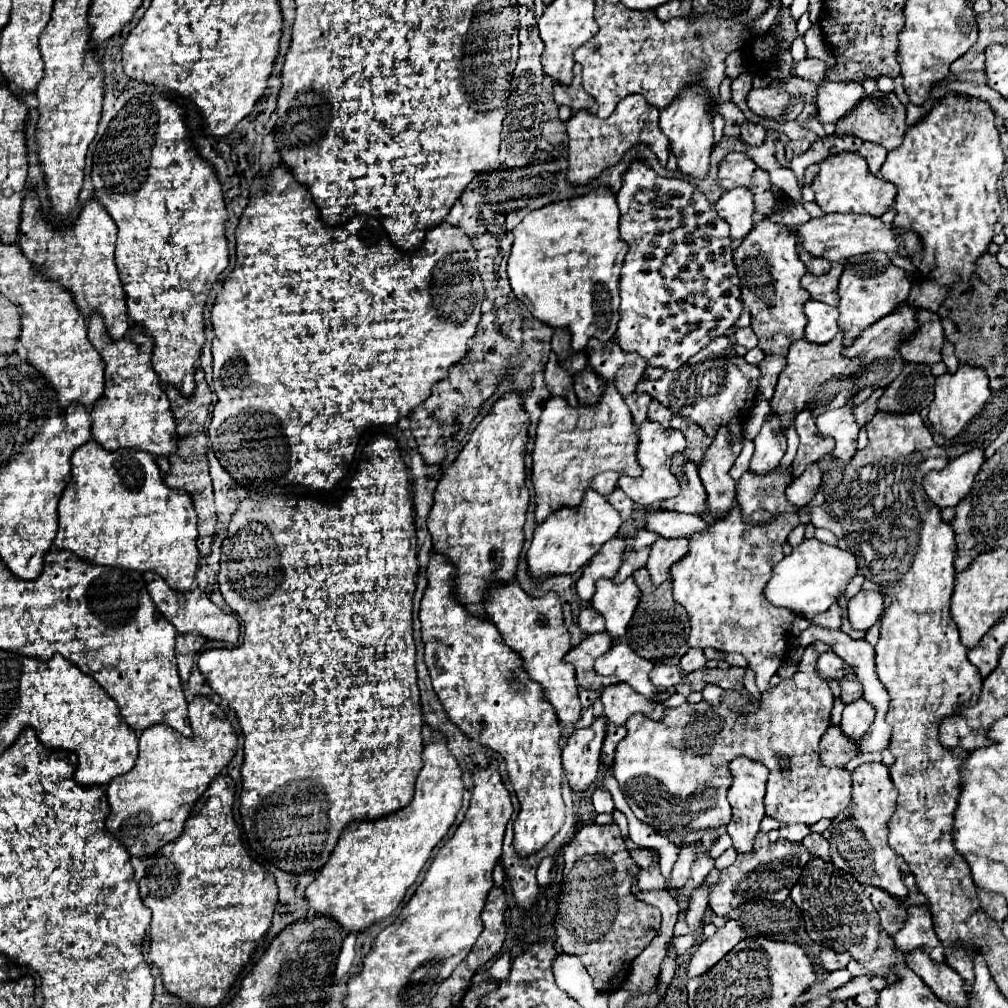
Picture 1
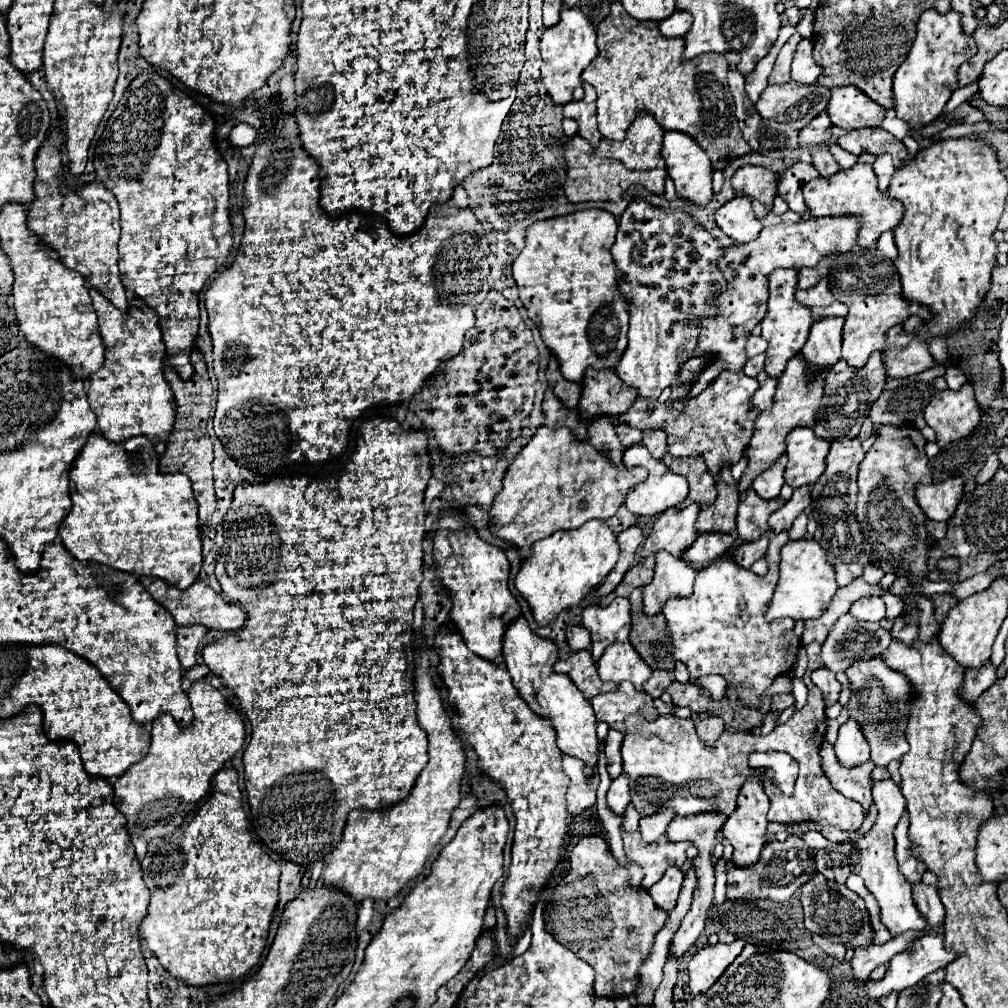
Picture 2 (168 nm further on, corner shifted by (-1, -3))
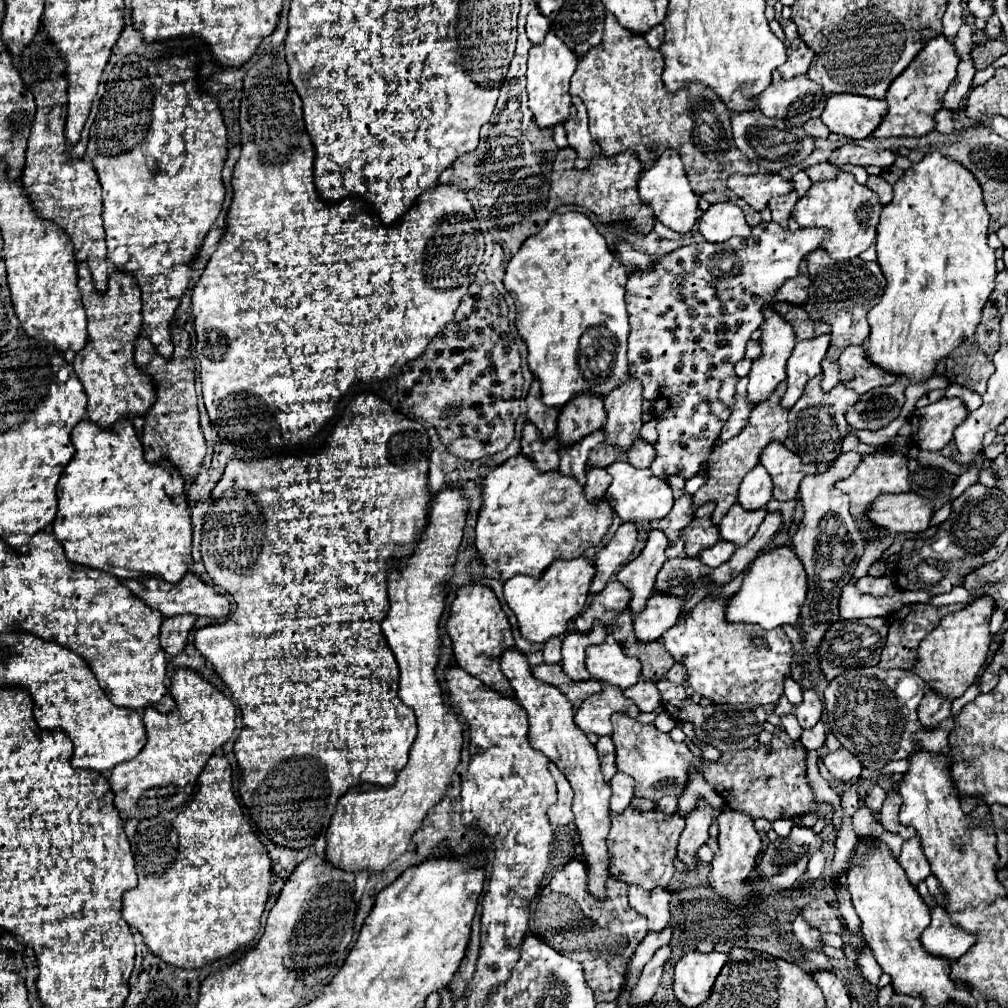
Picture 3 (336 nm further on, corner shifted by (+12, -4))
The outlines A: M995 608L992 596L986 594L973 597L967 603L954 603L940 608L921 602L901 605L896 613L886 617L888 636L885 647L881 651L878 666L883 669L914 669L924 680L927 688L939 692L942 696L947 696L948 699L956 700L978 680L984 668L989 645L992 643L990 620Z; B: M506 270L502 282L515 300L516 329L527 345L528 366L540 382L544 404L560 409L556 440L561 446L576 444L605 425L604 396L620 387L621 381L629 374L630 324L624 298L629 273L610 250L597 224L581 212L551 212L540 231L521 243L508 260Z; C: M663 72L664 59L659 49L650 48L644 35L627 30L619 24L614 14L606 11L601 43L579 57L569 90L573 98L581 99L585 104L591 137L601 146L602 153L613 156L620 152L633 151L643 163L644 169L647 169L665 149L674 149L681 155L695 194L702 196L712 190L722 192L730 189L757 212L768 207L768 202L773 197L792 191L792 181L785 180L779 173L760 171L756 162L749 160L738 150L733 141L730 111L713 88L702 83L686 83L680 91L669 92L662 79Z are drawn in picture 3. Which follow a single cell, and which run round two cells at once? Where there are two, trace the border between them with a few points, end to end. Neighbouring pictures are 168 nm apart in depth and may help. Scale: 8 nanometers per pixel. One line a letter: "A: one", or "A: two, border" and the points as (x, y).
A: two, border (966, 604), (958, 610), (947, 613), (918, 643), (913, 663), (914, 668)
B: two, border (603, 396), (592, 391), (581, 391), (574, 395), (560, 409)
C: two, border (759, 171), (748, 174), (733, 173), (726, 180), (728, 188)

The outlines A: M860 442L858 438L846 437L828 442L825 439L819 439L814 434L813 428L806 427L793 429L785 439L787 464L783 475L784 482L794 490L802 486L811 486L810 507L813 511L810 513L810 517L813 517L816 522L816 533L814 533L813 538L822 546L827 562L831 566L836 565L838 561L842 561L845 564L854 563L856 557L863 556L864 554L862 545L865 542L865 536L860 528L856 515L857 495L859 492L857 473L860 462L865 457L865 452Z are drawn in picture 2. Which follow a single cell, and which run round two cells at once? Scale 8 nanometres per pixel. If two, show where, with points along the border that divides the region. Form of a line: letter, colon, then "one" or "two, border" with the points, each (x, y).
A: two, border (830, 442), (825, 457), (825, 467), (817, 480), (810, 485)

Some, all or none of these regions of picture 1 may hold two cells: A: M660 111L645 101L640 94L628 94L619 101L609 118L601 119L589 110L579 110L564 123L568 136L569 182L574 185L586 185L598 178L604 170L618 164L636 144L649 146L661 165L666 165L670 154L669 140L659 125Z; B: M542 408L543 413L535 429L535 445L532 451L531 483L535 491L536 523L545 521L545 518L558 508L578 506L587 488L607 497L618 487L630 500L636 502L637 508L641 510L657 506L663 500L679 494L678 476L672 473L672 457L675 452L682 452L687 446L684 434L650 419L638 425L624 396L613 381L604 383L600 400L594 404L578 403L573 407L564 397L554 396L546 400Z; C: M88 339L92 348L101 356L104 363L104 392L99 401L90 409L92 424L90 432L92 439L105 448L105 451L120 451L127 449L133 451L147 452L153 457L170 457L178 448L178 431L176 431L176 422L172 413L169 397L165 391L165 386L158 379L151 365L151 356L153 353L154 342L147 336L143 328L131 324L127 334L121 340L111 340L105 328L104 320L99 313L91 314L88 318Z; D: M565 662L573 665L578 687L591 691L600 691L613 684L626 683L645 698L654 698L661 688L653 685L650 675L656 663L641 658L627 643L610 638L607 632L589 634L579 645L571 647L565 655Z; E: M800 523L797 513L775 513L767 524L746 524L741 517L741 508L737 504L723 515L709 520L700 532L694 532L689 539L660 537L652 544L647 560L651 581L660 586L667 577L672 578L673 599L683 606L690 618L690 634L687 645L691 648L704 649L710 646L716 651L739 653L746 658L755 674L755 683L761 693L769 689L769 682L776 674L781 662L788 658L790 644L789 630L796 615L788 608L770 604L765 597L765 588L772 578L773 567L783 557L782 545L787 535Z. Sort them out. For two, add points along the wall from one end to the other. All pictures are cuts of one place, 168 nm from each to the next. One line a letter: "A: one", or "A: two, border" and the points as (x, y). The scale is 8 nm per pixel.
A: one
B: two, border (640, 425), (636, 458), (641, 473), (637, 476), (622, 475), (617, 480), (618, 486)
C: one
D: two, border (615, 641), (594, 662), (593, 666), (599, 673), (603, 675), (611, 674), (619, 681)
E: two, border (688, 539), (687, 551), (669, 569), (669, 575)

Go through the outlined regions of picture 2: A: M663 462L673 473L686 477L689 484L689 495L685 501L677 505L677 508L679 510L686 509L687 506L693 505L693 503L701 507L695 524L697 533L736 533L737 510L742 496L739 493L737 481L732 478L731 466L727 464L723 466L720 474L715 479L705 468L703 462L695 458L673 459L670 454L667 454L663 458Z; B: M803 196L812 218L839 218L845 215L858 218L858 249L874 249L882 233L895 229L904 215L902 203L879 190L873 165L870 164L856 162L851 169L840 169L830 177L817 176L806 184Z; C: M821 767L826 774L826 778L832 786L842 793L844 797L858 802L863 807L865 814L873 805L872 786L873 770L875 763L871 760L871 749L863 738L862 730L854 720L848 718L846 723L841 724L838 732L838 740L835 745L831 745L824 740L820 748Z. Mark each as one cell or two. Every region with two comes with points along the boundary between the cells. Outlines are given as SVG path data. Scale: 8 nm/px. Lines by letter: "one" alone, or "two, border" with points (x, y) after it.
A: two, border (716, 479), (716, 496), (711, 503), (701, 509)
B: one
C: two, border (834, 745), (835, 757), (843, 766), (856, 766), (870, 760)

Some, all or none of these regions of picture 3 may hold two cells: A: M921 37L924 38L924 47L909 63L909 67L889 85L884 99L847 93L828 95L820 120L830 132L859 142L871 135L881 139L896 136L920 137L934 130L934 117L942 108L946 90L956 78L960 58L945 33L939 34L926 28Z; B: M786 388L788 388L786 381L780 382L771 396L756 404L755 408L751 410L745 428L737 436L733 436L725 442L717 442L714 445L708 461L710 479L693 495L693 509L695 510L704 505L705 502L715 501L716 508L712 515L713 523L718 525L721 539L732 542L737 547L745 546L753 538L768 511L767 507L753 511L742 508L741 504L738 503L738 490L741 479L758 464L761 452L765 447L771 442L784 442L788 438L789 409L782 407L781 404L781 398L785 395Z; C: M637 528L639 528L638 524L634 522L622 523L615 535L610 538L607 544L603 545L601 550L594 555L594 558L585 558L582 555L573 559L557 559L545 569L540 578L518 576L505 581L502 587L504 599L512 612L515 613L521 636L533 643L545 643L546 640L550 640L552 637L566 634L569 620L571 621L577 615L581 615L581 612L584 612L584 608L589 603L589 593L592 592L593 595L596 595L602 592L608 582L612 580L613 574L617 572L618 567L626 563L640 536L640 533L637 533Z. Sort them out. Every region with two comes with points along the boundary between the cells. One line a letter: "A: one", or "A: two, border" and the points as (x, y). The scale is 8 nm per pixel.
A: two, border (884, 98), (887, 110), (872, 134)
B: two, border (737, 502), (724, 514), (719, 525)
C: two, border (594, 558), (595, 573), (590, 583), (590, 591)

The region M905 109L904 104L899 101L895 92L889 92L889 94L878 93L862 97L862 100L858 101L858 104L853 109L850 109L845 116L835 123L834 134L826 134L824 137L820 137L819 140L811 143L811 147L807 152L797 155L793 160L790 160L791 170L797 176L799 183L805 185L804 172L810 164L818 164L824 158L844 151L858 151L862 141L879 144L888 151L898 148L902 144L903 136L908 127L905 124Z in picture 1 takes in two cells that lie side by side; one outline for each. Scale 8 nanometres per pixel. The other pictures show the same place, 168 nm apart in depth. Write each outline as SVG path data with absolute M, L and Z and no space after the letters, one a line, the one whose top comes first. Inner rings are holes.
M895 92L889 94L875 94L862 97L853 109L850 109L845 116L835 123L835 133L837 135L852 135L862 141L879 144L882 148L891 151L902 144L906 128L906 110L904 104L899 101Z
M826 134L820 137L819 140L811 143L811 147L807 152L795 156L790 160L790 168L797 176L801 185L805 185L804 172L805 169L811 164L818 164L824 158L838 154L844 151L858 151L861 146L862 140L852 135L837 135Z

